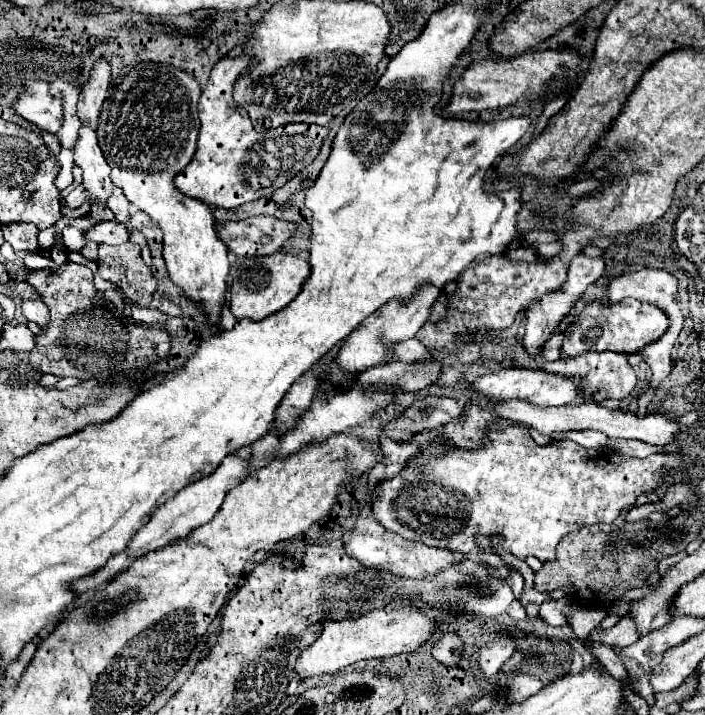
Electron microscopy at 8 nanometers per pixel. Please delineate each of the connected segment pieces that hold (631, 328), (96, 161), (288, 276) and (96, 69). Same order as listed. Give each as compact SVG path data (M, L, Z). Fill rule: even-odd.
M605 295L589 303L563 331L561 353L565 357L577 357L585 351L615 351L615 353L639 353L645 345L655 343L669 327L665 311L653 303L637 299L621 299L617 303L603 301Z
M83 123L79 129L79 139L73 147L75 165L83 169L83 183L67 195L67 207L77 209L83 201L107 201L111 195L113 183L109 179L109 165L101 155L97 145L95 129L89 123Z
M287 253L239 259L231 269L229 309L237 319L249 317L253 321L261 321L287 307L299 295L309 273L311 273L311 265L307 261Z
M97 59L89 73L89 81L83 85L79 93L79 103L77 103L77 113L81 121L89 119L89 123L97 125L97 113L101 109L101 103L105 101L105 93L111 83L111 67L107 59Z

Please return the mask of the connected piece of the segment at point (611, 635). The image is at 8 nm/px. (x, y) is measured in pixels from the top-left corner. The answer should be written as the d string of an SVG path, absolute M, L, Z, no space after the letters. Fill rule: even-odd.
M625 615L611 629L593 629L591 639L607 643L607 645L627 647L627 645L633 645L639 639L639 633L637 633L637 625L635 625L633 617Z

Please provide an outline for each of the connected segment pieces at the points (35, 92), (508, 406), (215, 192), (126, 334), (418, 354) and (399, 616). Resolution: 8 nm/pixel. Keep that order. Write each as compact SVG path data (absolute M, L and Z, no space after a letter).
M43 79L25 81L11 107L23 119L51 133L57 133L63 125L63 103L61 99L49 95L49 83Z
M483 399L485 409L493 409L499 417L511 419L513 423L521 423L525 427L533 427L539 433L551 435L557 431L569 431L569 429L597 429L603 431L607 437L621 437L621 439L639 439L649 445L667 445L675 441L675 435L679 433L679 417L673 413L645 413L645 417L637 417L631 411L611 411L601 405L591 405L591 403L581 403L581 405L563 405L563 407L533 407L531 403L525 401L509 401L503 405L489 405Z
M239 53L235 57L225 55L215 63L199 99L201 131L197 155L175 179L181 193L197 197L211 207L233 209L261 197L271 197L273 191L287 183L285 177L295 177L317 157L323 139L329 135L329 127L313 123L287 123L283 127L257 133L251 125L249 113L233 105L235 79L249 67L251 61L251 55Z
M67 263L61 267L45 267L33 271L25 277L25 281L41 295L43 303L49 307L49 323L41 327L41 333L35 339L35 347L29 351L29 363L37 373L51 373L55 377L77 377L81 381L97 379L105 383L111 375L121 371L147 371L149 365L165 359L171 349L171 337L165 327L159 323L145 325L135 321L133 317L125 317L123 309L115 307L109 299L99 297L93 287L93 273L85 265Z
M409 339L405 343L401 343L401 347L393 347L393 357L405 363L413 363L413 361L429 361L431 355L427 353L425 345L419 343L417 339Z
M399 607L399 609L371 609L365 611L357 619L341 619L341 621L325 621L323 631L313 645L309 645L303 655L295 663L295 675L301 679L321 675L321 673L339 673L349 665L369 659L393 657L399 653L413 653L421 645L425 645L435 633L435 623L427 619L423 613Z

